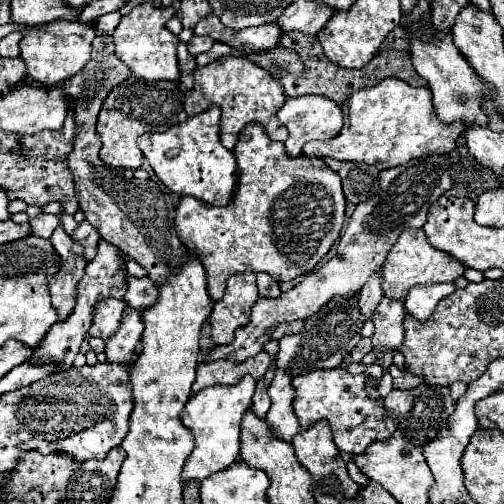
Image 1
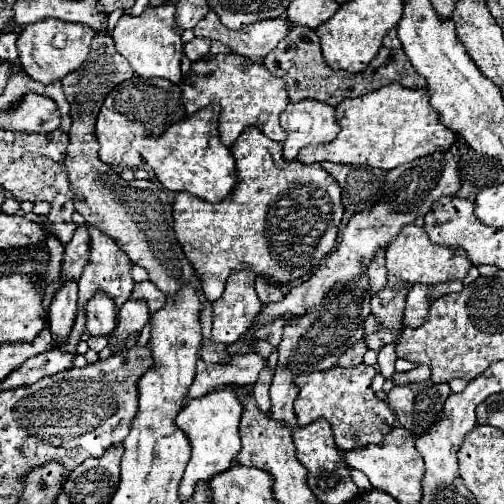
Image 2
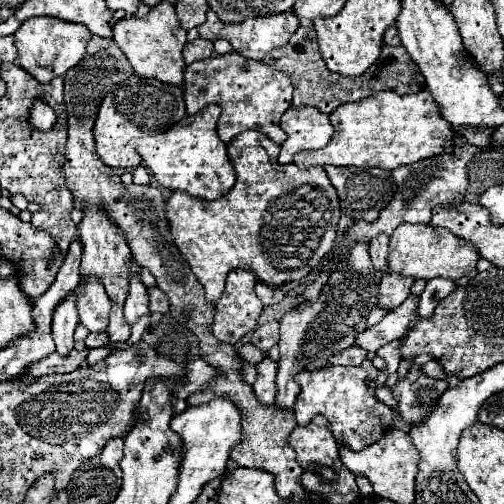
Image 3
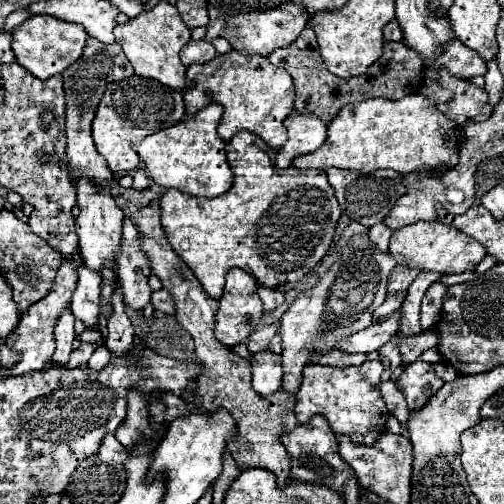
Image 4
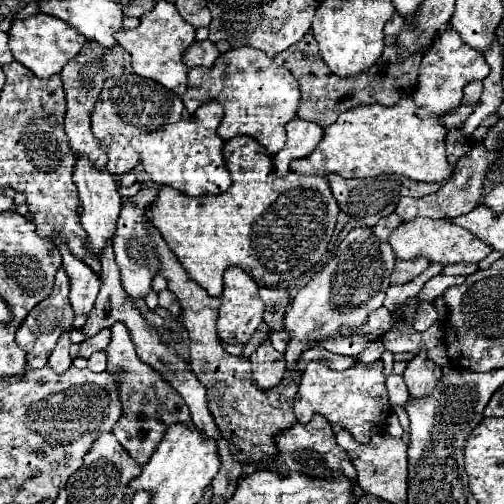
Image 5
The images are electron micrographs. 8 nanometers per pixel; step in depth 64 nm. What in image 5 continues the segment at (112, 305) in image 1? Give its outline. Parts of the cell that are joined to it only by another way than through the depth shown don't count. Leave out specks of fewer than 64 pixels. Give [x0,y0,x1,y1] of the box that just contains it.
[52,234,100,316]

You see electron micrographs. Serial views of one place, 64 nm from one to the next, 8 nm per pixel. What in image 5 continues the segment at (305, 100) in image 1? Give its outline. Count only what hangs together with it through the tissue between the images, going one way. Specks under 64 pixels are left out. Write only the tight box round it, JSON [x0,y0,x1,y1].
[274,118,324,176]

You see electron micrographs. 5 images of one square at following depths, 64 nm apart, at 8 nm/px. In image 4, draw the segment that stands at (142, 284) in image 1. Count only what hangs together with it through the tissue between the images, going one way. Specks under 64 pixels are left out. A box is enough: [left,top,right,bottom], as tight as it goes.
[152,288,176,316]

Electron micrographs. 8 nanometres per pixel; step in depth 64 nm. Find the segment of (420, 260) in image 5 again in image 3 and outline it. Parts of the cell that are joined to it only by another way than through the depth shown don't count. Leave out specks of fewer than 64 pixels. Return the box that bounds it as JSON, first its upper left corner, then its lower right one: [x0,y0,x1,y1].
[378,272,414,310]

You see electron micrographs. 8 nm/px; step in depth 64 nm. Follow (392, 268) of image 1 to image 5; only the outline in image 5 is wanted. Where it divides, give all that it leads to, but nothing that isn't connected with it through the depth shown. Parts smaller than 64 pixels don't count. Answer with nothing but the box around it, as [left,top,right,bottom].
[388,218,492,264]

